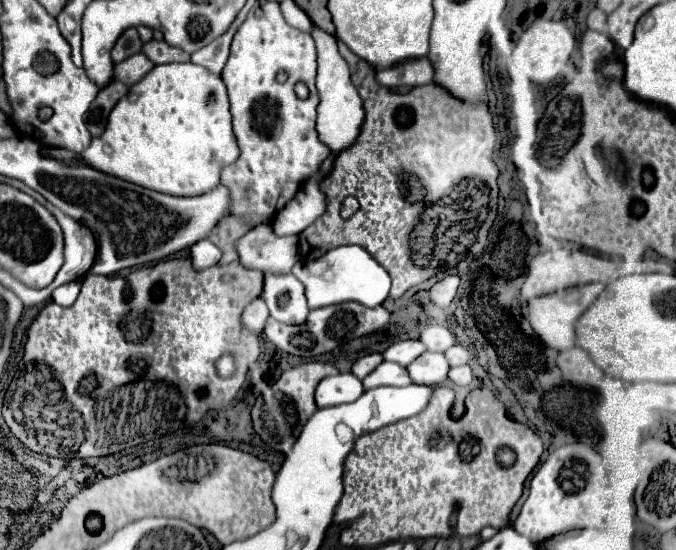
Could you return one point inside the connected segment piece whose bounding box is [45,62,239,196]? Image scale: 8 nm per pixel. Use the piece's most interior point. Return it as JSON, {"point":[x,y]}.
{"point":[172,133]}

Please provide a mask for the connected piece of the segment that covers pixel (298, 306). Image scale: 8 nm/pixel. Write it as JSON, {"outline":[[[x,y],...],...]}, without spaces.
{"outline":[[[265,274],[263,300],[271,316],[283,324],[303,324],[309,314],[303,284],[293,276],[271,276]]]}

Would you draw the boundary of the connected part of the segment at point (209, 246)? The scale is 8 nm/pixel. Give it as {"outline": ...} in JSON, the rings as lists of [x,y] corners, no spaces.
{"outline":[[[199,240],[191,248],[191,260],[193,260],[195,270],[203,270],[203,268],[213,266],[213,264],[217,264],[221,260],[221,250],[209,240]]]}

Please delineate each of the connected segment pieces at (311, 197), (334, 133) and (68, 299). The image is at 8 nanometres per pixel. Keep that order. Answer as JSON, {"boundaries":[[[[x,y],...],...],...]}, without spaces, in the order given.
{"boundaries":[[[[305,184],[305,188],[275,215],[273,231],[277,236],[298,235],[313,224],[325,210],[325,198],[319,184]]],[[[321,28],[311,30],[311,36],[317,46],[317,92],[319,92],[319,106],[317,106],[317,132],[325,144],[329,144],[331,152],[339,154],[351,140],[357,138],[359,126],[363,122],[363,104],[349,80],[349,66],[337,52],[335,36],[325,34]]],[[[73,281],[60,286],[53,292],[53,302],[61,306],[71,306],[79,295],[79,281]]]]}

